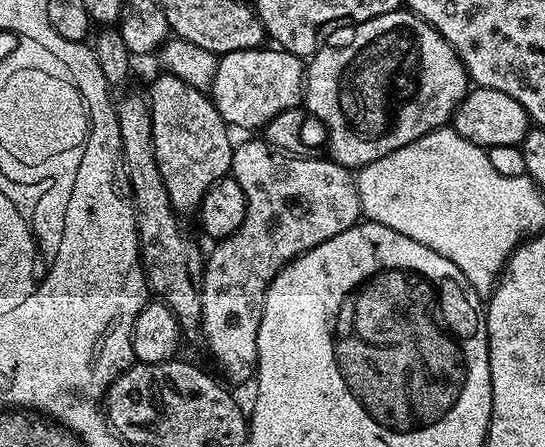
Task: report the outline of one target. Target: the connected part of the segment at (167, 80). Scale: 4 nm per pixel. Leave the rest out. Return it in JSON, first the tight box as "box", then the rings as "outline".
{"box":[147,71,235,216],"outline":[[[166,71],[147,91],[147,102],[151,109],[155,161],[159,161],[159,173],[163,173],[167,197],[171,197],[178,216],[192,216],[213,182],[230,174],[235,146],[234,140],[229,140],[230,128],[204,90],[187,85]]]}

